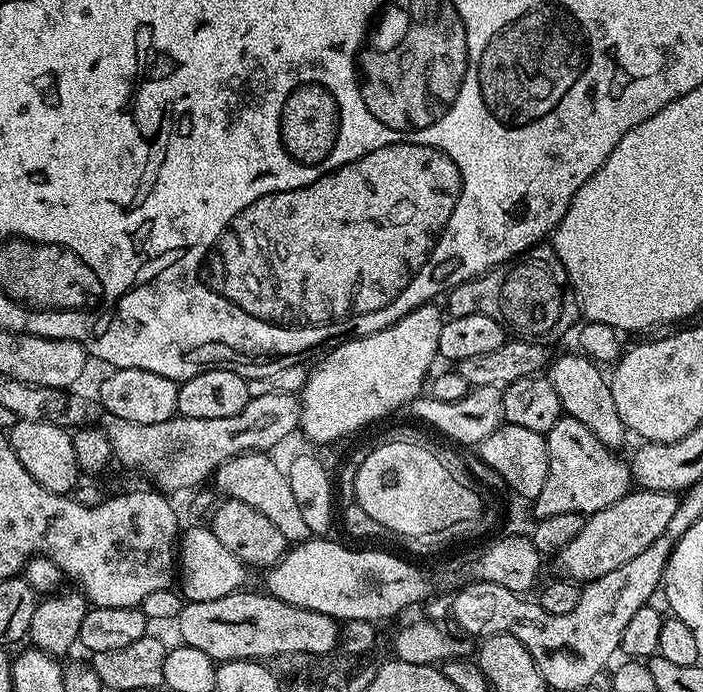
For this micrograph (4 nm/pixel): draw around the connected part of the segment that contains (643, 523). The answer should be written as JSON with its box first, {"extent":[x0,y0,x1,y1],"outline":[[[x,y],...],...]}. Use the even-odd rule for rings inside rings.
{"extent":[558,490,681,582],"outline":[[[630,490],[614,506],[606,506],[606,510],[598,510],[587,517],[578,533],[578,538],[570,542],[558,554],[560,568],[565,577],[577,582],[587,582],[602,578],[602,574],[610,574],[610,570],[618,570],[618,566],[626,566],[630,558],[638,558],[650,542],[667,533],[670,518],[678,510],[681,497],[675,492],[662,490]]]}

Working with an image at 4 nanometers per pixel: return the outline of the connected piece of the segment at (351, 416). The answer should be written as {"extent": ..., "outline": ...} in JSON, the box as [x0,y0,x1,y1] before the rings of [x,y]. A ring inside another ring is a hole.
{"extent":[298,302,445,446],"outline":[[[432,302],[418,306],[414,310],[410,310],[406,313],[402,318],[398,318],[398,322],[394,322],[390,326],[386,326],[382,330],[378,330],[369,336],[359,336],[357,340],[346,340],[343,344],[338,345],[327,353],[328,357],[326,357],[325,360],[309,374],[308,381],[304,384],[304,393],[299,393],[298,396],[300,402],[300,425],[298,428],[301,433],[304,431],[306,439],[313,440],[313,445],[316,446],[343,441],[343,436],[348,436],[351,432],[356,432],[359,428],[364,428],[367,424],[372,424],[375,420],[380,420],[383,416],[388,416],[391,412],[398,411],[403,404],[404,407],[411,405],[412,401],[421,395],[420,387],[422,387],[423,384],[425,387],[426,381],[433,371],[432,363],[434,363],[435,360],[438,360],[438,353],[440,351],[438,338],[442,334],[442,326],[445,322],[445,317],[442,315],[442,312],[440,316],[439,310],[435,308],[436,306],[437,305]]]}

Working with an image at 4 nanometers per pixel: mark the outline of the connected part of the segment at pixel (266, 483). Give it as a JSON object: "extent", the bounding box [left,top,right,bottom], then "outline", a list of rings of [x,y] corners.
{"extent":[214,452,313,546],"outline":[[[243,452],[230,458],[216,468],[214,485],[221,492],[221,497],[246,502],[246,506],[254,506],[254,510],[266,514],[266,518],[274,522],[275,528],[286,534],[289,545],[295,546],[309,539],[313,533],[302,519],[302,510],[294,498],[294,490],[290,490],[287,471],[281,465],[279,468],[270,457],[262,452]]]}

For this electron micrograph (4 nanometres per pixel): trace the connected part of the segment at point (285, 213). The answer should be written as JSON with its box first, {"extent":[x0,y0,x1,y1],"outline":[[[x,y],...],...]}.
{"extent":[206,144,460,332],"outline":[[[387,144],[378,150],[368,152],[357,160],[327,172],[322,178],[310,182],[301,188],[286,190],[285,192],[271,192],[269,196],[260,196],[250,206],[241,208],[237,216],[233,216],[224,229],[224,233],[216,239],[206,257],[206,283],[209,288],[216,291],[217,296],[226,298],[234,306],[246,310],[254,318],[262,322],[277,324],[283,328],[297,328],[316,332],[316,328],[333,328],[342,326],[347,320],[358,318],[358,314],[370,314],[382,310],[394,298],[400,296],[403,288],[422,270],[428,260],[440,233],[448,224],[450,214],[460,197],[460,171],[454,161],[437,148],[427,148],[425,144]]]}

